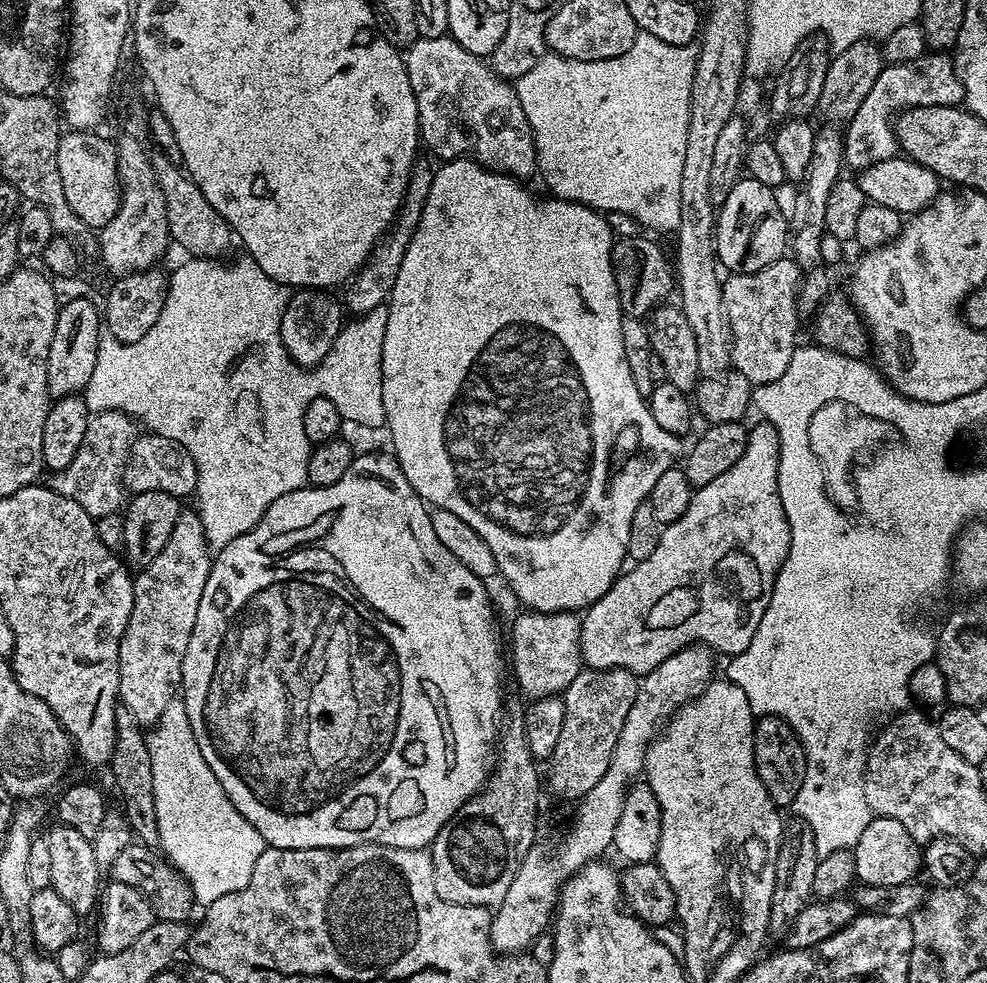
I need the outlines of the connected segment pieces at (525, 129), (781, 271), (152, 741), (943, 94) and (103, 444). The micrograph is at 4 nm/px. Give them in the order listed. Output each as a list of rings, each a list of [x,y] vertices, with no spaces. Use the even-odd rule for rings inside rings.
[[[451,35],[442,38],[421,36],[408,45],[404,65],[414,90],[420,119],[420,135],[447,162],[457,158],[477,160],[483,167],[493,172],[503,172],[509,176],[525,178],[537,171],[536,147],[526,114],[522,114],[522,102],[518,102],[515,87],[492,71],[481,57],[470,54]]]
[[[781,258],[770,262],[770,266],[762,266],[762,270],[757,272],[738,272],[729,275],[723,281],[724,314],[728,318],[728,328],[732,332],[731,367],[742,373],[753,386],[782,378],[782,374],[786,374],[786,366],[790,366],[790,358],[798,347],[796,323],[802,319],[801,313],[798,311],[801,283],[802,269],[791,258]]]
[[[177,698],[162,710],[162,718],[151,725],[147,733],[150,750],[150,766],[154,770],[154,814],[158,814],[159,847],[173,868],[179,870],[192,887],[192,899],[197,905],[207,906],[225,894],[234,894],[234,890],[242,890],[246,882],[250,882],[250,874],[254,874],[254,862],[258,862],[258,854],[262,854],[265,842],[262,834],[238,814],[234,802],[222,790],[222,782],[214,778],[214,770],[202,758],[202,750],[198,750],[198,738],[194,738],[194,730],[190,730],[190,714],[186,714],[183,699]]]
[[[932,50],[920,57],[918,63],[888,64],[878,74],[878,82],[870,86],[866,102],[858,106],[858,114],[846,125],[844,132],[844,164],[863,170],[897,155],[894,117],[906,108],[917,108],[923,104],[934,106],[956,106],[964,99],[964,87],[956,73],[951,55]]]
[[[98,412],[89,419],[86,426],[86,438],[82,438],[82,446],[78,454],[74,454],[74,462],[66,466],[60,472],[53,472],[46,480],[47,487],[53,488],[58,494],[78,502],[86,514],[93,518],[108,516],[111,512],[120,512],[126,504],[126,489],[122,479],[122,469],[125,460],[128,458],[128,451],[132,449],[138,437],[138,424],[133,417],[126,415],[124,412]]]

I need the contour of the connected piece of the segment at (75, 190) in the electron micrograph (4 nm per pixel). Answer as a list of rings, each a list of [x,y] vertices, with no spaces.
[[[68,130],[61,135],[60,145],[58,146],[58,174],[62,177],[62,191],[66,194],[66,202],[70,202],[70,210],[88,228],[99,230],[114,218],[114,214],[120,205],[121,186],[118,178],[118,162],[116,161],[116,146],[110,139],[104,136],[96,136],[95,131],[77,132]]]

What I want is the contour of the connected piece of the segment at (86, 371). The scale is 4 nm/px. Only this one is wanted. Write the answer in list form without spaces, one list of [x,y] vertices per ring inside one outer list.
[[[87,295],[82,298],[63,301],[60,305],[58,322],[54,326],[54,338],[50,341],[50,358],[46,370],[49,397],[75,396],[83,393],[85,386],[90,382],[90,374],[94,374],[94,362],[98,362],[98,346],[102,335],[102,312],[90,302]]]

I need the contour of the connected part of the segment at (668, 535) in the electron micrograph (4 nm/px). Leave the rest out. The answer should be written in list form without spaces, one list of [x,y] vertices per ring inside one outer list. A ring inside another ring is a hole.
[[[766,422],[751,425],[748,428],[748,441],[746,450],[730,470],[725,470],[719,478],[714,478],[706,486],[695,489],[690,498],[690,506],[686,506],[686,514],[678,518],[672,524],[663,525],[658,546],[654,549],[654,554],[650,558],[635,561],[627,570],[621,571],[616,581],[583,613],[580,621],[580,658],[587,667],[590,668],[625,668],[633,672],[636,677],[642,678],[654,666],[662,666],[666,658],[678,654],[684,648],[689,648],[691,644],[702,644],[713,653],[735,658],[750,646],[754,634],[758,631],[758,622],[762,622],[762,614],[766,614],[766,606],[770,606],[772,591],[776,585],[776,579],[780,573],[780,567],[786,562],[786,554],[792,545],[792,531],[786,522],[786,514],[782,510],[782,498],[778,494],[778,462],[780,461],[780,439],[774,430]]]

